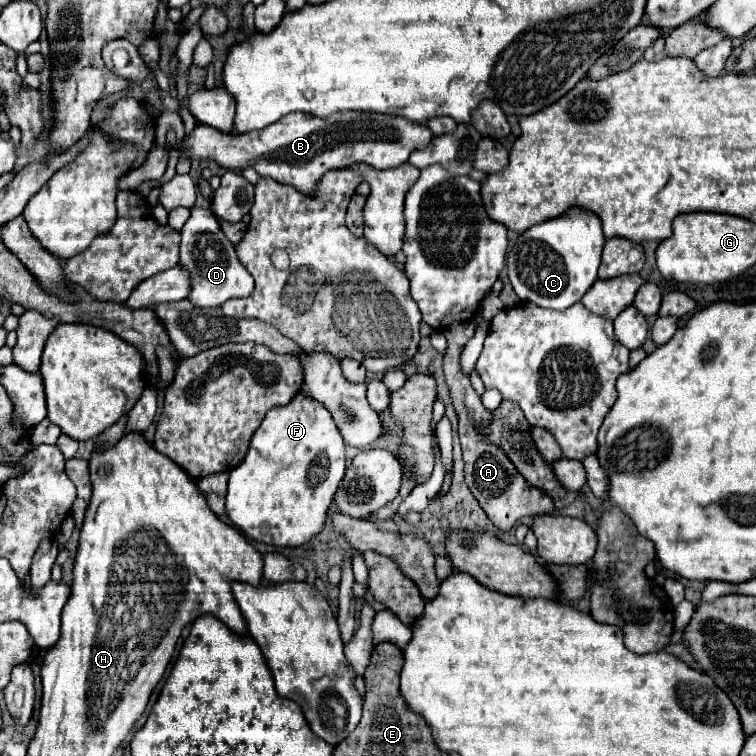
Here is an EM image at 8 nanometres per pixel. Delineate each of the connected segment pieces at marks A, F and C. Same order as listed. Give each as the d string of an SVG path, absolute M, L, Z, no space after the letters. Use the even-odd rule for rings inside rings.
M464 321L450 325L444 329L446 341L448 341L448 351L444 355L444 375L446 383L452 393L452 403L456 407L458 419L460 419L460 443L464 451L464 463L466 463L466 485L480 503L480 507L486 511L490 521L500 529L500 531L510 531L522 517L536 517L542 513L550 513L554 509L554 503L548 495L540 493L538 489L532 489L518 469L512 465L508 455L498 449L496 445L488 443L484 435L480 435L480 427L488 427L492 421L492 413L482 405L480 397L474 393L470 379L460 371L460 351L466 345L466 341L474 335L474 321ZM524 487L524 489L522 489Z
M296 393L288 405L266 413L256 429L248 455L232 469L226 513L234 525L256 541L296 547L320 533L334 491L346 471L346 443L326 405Z
M576 205L560 217L532 225L520 233L506 259L508 279L512 281L514 293L522 301L544 309L562 311L574 305L596 281L604 241L600 219L588 209L580 209Z

